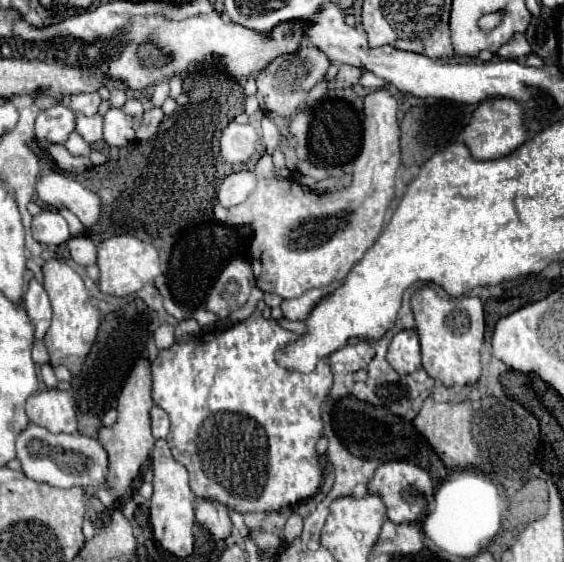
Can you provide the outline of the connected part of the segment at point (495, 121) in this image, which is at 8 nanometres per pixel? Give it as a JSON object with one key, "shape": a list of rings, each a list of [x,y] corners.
{"shape":[[[494,97],[486,99],[478,105],[478,109],[472,115],[472,121],[462,131],[464,143],[470,147],[470,153],[478,161],[486,159],[500,159],[502,155],[508,155],[510,151],[518,149],[526,139],[528,131],[524,127],[524,109],[506,97]]]}

